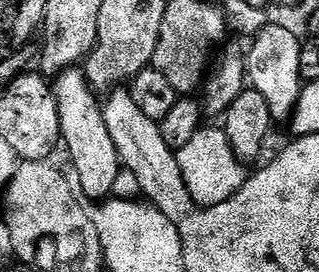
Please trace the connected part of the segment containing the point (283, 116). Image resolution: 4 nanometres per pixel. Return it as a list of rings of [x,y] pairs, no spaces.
[[[269,22],[251,41],[252,48],[247,51],[248,79],[251,87],[261,92],[270,107],[273,121],[287,121],[296,107],[302,89],[301,48],[303,43],[288,28]]]

